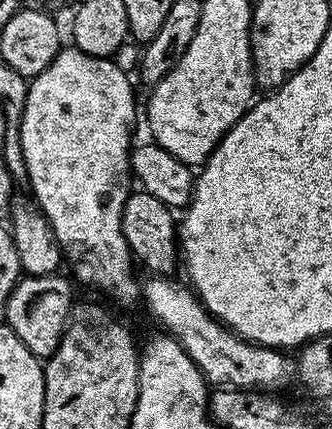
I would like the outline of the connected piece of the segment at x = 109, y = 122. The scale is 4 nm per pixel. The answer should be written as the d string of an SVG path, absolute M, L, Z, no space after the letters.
M73 46L59 50L50 65L29 81L19 136L27 164L28 188L34 191L33 199L56 234L65 263L74 271L73 279L79 285L103 292L118 304L134 304L140 300L140 280L134 277L136 257L122 229L124 202L132 191L130 131L134 128L134 88L125 70L114 62Z

